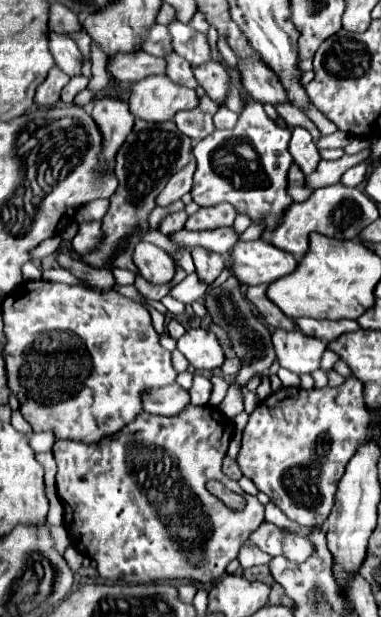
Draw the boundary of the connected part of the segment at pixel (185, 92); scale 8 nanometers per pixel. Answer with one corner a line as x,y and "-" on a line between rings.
151,76
137,82
129,96
129,110
135,118
147,122
167,122
181,110
199,106
195,90
177,86
167,76

